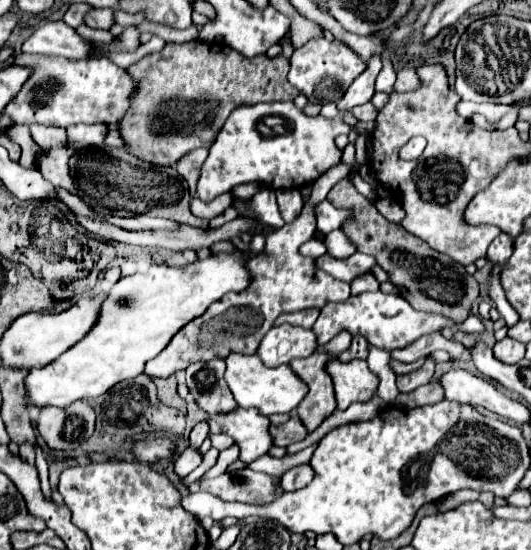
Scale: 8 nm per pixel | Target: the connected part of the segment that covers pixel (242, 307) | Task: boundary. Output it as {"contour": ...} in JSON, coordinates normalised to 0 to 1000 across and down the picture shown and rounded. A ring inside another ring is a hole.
{"contour":[[[635,298],[631,305],[620,305],[608,320],[601,320],[601,327],[593,327],[582,367],[571,375],[563,393],[548,407],[537,407],[529,418],[510,422],[503,429],[499,462],[465,476],[465,487],[473,495],[473,520],[450,535],[435,531],[420,538],[416,545],[409,545],[409,553],[397,553],[382,575],[360,582],[322,615],[322,622],[299,647],[277,658],[273,680],[284,687],[315,687],[333,673],[348,673],[363,658],[427,651],[439,640],[480,644],[488,633],[488,618],[503,607],[503,600],[510,600],[525,571],[559,567],[571,560],[608,560],[616,549],[653,545],[661,538],[653,513],[620,502],[593,484],[589,469],[574,469],[563,462],[563,447],[586,435],[597,418],[593,371],[601,371],[601,364],[612,364],[627,335],[653,316],[657,305]]]}

